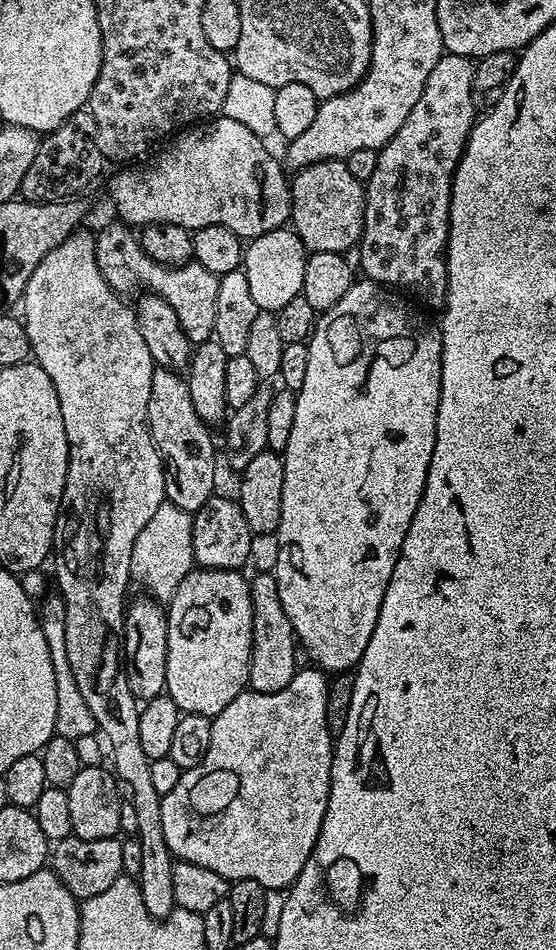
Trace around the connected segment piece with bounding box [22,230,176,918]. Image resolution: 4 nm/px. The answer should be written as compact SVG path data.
M77 230L72 235L67 236L62 243L54 246L42 262L30 274L30 282L26 282L26 290L22 297L22 323L28 335L28 346L35 363L50 374L50 382L54 382L54 390L58 390L58 406L62 406L62 422L66 426L66 438L68 439L68 473L66 474L66 486L62 494L60 503L60 513L56 519L56 538L54 541L54 561L56 560L56 584L58 593L63 598L66 606L66 653L70 660L70 669L74 674L74 680L78 684L78 691L82 694L82 699L86 702L87 709L94 716L94 722L99 735L104 735L108 739L108 744L112 747L112 764L115 775L119 783L125 789L128 788L130 799L134 806L134 816L138 818L135 837L140 840L142 846L142 870L138 877L142 902L146 902L146 910L157 918L163 918L171 914L176 907L176 895L174 894L174 878L172 877L172 865L174 857L166 846L166 838L162 834L162 797L158 790L154 790L153 782L150 778L150 766L152 761L146 758L142 750L142 741L138 734L138 718L140 717L141 705L136 696L130 690L130 682L126 682L124 673L124 613L126 611L126 601L128 596L128 584L132 574L132 555L134 554L134 542L138 534L146 527L146 522L150 522L150 517L158 511L158 506L166 503L164 494L164 462L160 458L160 452L154 446L152 435L148 429L148 407L150 406L150 382L152 381L152 369L154 367L150 358L150 349L146 347L146 338L142 338L142 330L138 326L135 307L131 303L127 304L125 297L116 292L108 285L102 270L98 270L96 261L96 236L93 233Z

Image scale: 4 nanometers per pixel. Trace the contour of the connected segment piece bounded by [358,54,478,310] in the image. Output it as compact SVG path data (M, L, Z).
M440 57L434 70L430 70L430 78L426 78L422 98L418 98L398 134L377 151L378 166L374 166L364 194L359 271L361 268L361 273L377 284L409 292L404 293L409 297L417 296L436 310L443 309L448 293L446 249L452 179L478 120L477 97L472 90L475 73L469 57Z

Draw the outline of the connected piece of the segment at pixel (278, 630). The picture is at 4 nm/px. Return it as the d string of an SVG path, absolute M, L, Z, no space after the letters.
M271 571L260 572L250 580L252 599L252 657L248 667L247 687L254 692L274 694L290 686L290 678L298 671L296 652L298 641L286 610L282 610L282 598L278 598L278 582Z

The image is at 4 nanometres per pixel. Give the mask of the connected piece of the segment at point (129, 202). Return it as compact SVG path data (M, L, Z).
M223 114L217 115L215 119L207 125L208 129L203 132L203 127L192 126L183 134L175 137L176 145L169 152L160 152L144 169L139 172L138 169L132 168L136 166L124 166L120 173L112 180L112 204L116 207L116 212L121 221L129 226L147 226L149 224L173 224L174 226L183 226L189 230L195 230L202 226L226 226L226 230L234 230L234 234L241 238L255 238L266 234L275 228L283 228L289 223L292 214L292 190L290 187L289 177L284 177L286 168L283 163L280 164L274 157L268 153L268 148L265 141L258 134L254 134L254 130L249 130L247 126L242 126L242 122L234 122L234 118Z

